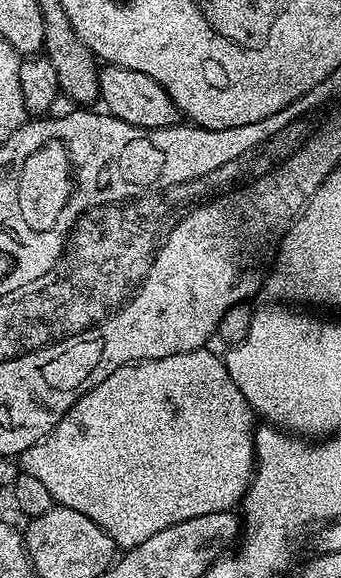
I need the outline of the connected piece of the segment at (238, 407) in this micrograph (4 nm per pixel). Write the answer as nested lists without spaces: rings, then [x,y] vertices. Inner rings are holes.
[[[206,347],[198,348],[185,354],[173,354],[156,360],[141,360],[138,364],[126,364],[105,382],[97,382],[93,390],[83,393],[73,402],[73,406],[57,422],[57,426],[45,438],[33,442],[29,450],[19,453],[17,468],[22,475],[38,478],[49,490],[56,505],[69,510],[77,510],[77,514],[85,514],[85,518],[93,518],[105,534],[109,534],[116,546],[126,550],[133,546],[141,546],[141,542],[153,538],[153,534],[161,534],[161,530],[169,530],[169,526],[177,526],[177,522],[189,522],[189,518],[201,518],[201,514],[217,514],[232,511],[242,501],[255,474],[255,429],[257,417],[252,412],[249,402],[245,402],[245,394],[237,390],[237,382],[229,378],[229,370],[222,355],[214,356]]]

